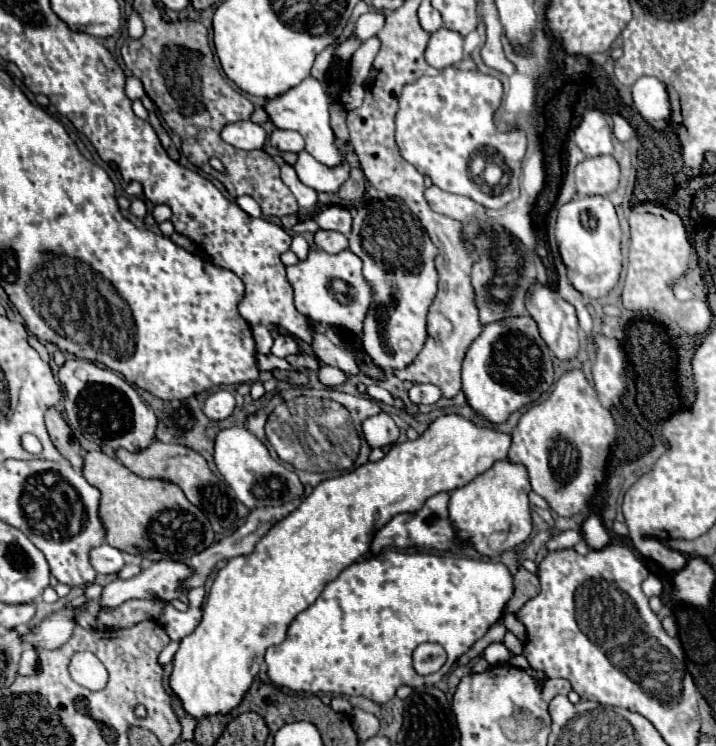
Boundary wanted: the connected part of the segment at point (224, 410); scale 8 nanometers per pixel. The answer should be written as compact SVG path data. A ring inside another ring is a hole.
M220 389L220 391L216 391L216 393L212 393L206 401L204 401L204 415L208 417L208 419L226 419L226 417L230 417L232 415L232 411L234 411L234 395L230 393L230 391L226 391L226 389Z

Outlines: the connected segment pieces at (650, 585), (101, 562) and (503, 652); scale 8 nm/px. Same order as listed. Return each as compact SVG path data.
M650 573L648 579L642 583L642 589L644 589L644 593L646 593L648 597L660 595L660 593L662 593L662 581L660 581L660 577L654 575L654 573Z
M102 543L94 549L90 549L90 563L96 573L104 573L104 575L116 575L124 567L122 551L118 551L116 547L112 547L108 543Z
M492 643L492 645L486 647L484 657L486 657L486 661L488 661L490 665L504 665L504 663L508 663L508 659L510 659L510 651L506 649L504 643Z

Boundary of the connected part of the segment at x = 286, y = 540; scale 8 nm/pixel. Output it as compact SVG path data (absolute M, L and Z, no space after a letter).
M448 413L434 419L416 441L394 443L384 459L376 463L368 461L354 471L326 479L314 487L314 491L296 511L276 523L258 541L250 555L232 557L216 575L202 609L202 621L188 637L180 641L172 663L174 669L170 675L170 687L182 701L186 715L192 719L202 719L208 715L228 715L232 709L236 709L256 679L260 665L264 663L266 649L284 641L290 621L318 599L326 583L334 581L348 565L368 555L372 537L394 515L414 513L428 497L440 491L450 493L456 487L464 487L474 477L488 471L494 461L506 459L510 443L512 437L508 433L484 429L458 413Z

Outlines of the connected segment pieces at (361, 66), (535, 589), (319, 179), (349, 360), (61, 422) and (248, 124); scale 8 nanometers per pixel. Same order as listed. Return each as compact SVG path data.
M374 35L374 37L366 39L364 45L354 53L354 57L352 57L352 65L350 65L350 73L352 73L354 83L362 85L362 83L368 79L378 49L380 49L380 39Z
M522 565L518 567L516 575L514 575L514 595L506 605L506 613L516 613L526 601L530 601L532 597L536 597L536 593L540 593L540 583L538 577L534 573L528 573Z
M336 137L336 149L342 155L342 163L336 167L328 167L322 165L320 161L316 161L308 151L300 151L298 153L298 167L294 165L294 169L298 171L298 177L304 185L316 189L316 191L328 191L334 193L338 191L344 181L350 177L350 163L346 159L346 143L340 141Z
M316 333L312 341L312 349L322 363L340 367L344 373L350 373L350 375L360 375L360 367L356 359L350 353L346 353L342 347L338 347L334 341L330 341L326 335Z
M50 407L46 411L46 427L48 427L48 433L50 433L50 439L52 443L56 445L56 449L60 449L60 453L76 467L76 469L82 469L82 447L78 443L78 439L74 437L70 425L66 423L66 419L62 417L62 413L56 409L56 407Z
M236 121L222 129L222 139L238 149L262 149L266 131L252 121Z

